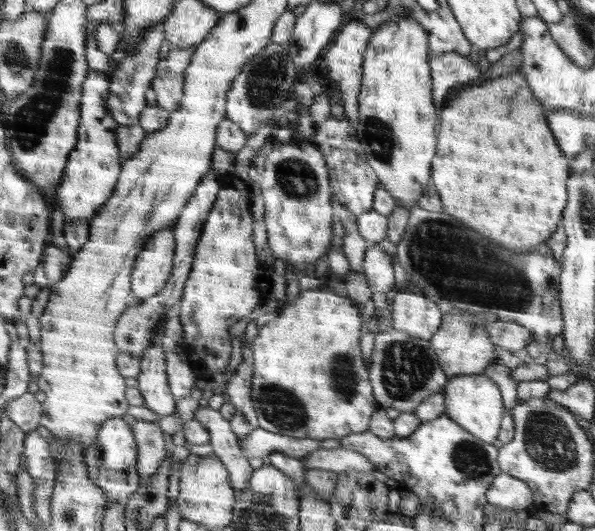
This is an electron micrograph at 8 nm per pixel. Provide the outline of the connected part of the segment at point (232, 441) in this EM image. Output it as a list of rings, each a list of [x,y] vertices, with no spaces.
[[[199,406],[194,412],[194,420],[200,421],[208,433],[210,433],[209,443],[213,447],[216,455],[226,467],[230,475],[231,485],[240,491],[250,483],[253,475],[253,469],[238,445],[238,437],[232,431],[228,419],[216,409],[210,406]]]

